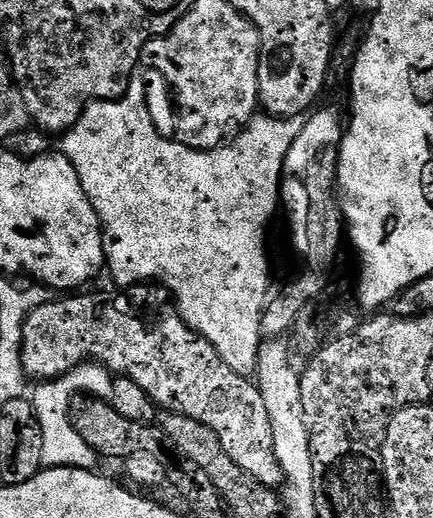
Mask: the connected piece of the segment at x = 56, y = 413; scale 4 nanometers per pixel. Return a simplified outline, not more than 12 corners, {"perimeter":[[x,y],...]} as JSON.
{"perimeter":[[98,363],[39,384],[44,467],[93,470],[98,456],[72,424],[81,397],[114,393]]}

